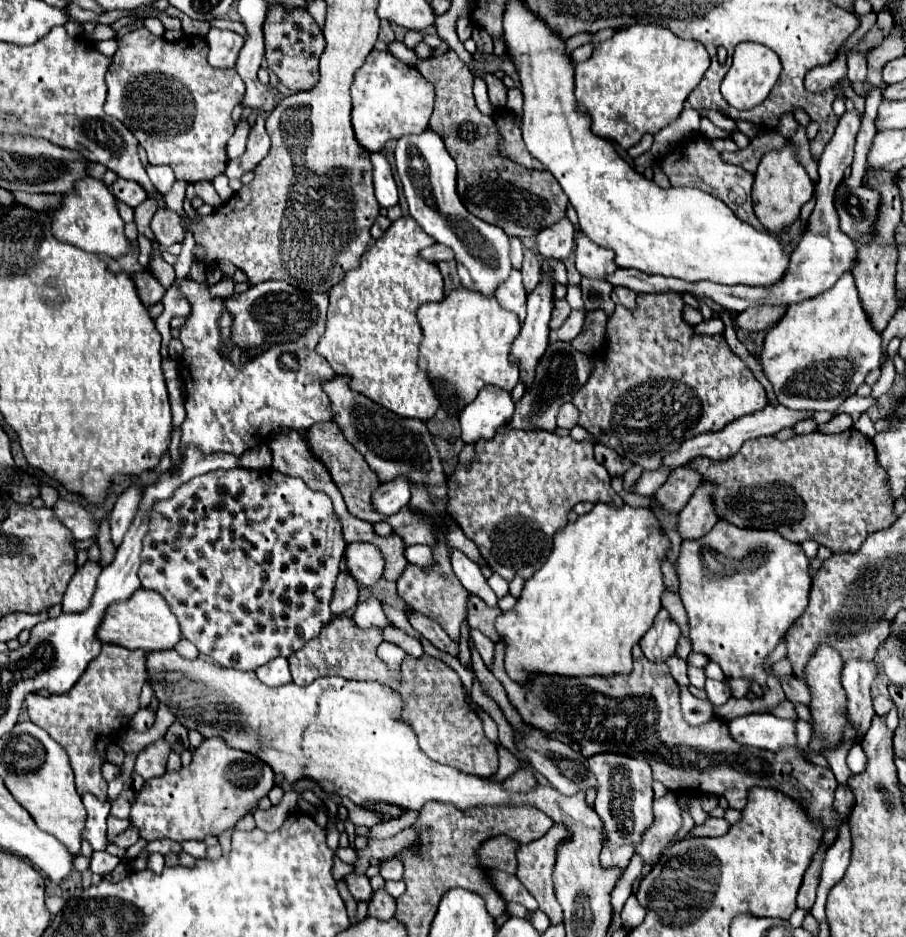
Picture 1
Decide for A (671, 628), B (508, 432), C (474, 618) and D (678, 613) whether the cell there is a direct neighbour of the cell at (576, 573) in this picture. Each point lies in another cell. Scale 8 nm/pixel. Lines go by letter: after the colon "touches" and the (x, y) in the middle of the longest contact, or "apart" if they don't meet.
A: touches (650, 625)
B: touches (550, 552)
C: touches (495, 628)
D: touches (661, 597)

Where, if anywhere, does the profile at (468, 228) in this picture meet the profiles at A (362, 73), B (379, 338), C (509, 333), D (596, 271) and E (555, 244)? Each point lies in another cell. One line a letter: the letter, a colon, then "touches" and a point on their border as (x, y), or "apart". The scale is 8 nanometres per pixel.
A: touches (412, 134)
B: touches (422, 228)
C: touches (477, 292)
D: apart
E: apart

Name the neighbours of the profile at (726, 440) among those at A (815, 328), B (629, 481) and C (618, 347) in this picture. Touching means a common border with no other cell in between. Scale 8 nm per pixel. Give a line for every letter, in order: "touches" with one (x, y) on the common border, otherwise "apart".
A: touches (795, 409)
B: apart
C: touches (710, 432)

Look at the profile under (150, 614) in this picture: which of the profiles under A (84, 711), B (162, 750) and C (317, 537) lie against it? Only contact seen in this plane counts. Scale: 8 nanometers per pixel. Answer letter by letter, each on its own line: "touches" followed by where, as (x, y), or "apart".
A: touches (124, 647)
B: apart
C: touches (168, 606)

